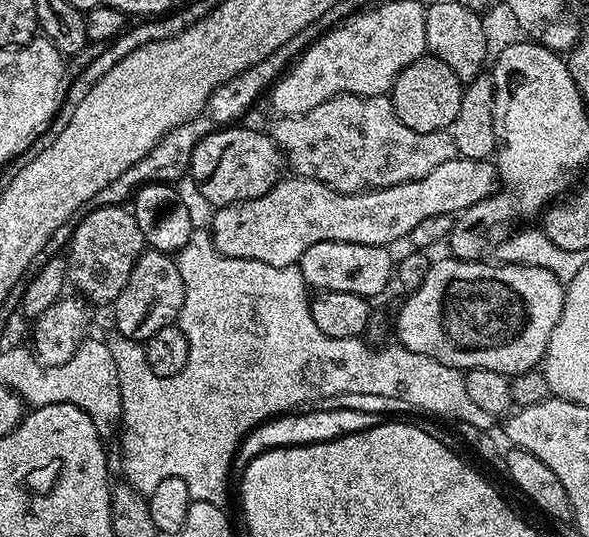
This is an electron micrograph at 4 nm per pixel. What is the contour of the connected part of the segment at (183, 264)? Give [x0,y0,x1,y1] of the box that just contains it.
[121,229,493,507]

